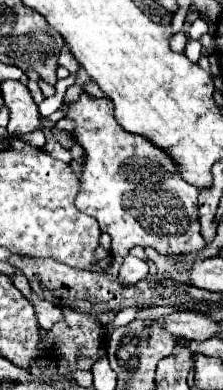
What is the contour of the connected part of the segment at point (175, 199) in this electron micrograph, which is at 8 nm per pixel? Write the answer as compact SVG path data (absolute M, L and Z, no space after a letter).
M81 94L77 102L65 102L65 106L69 106L67 118L77 124L73 136L85 150L75 206L83 214L93 216L99 222L101 232L111 236L113 264L109 274L117 276L123 258L135 246L149 246L165 256L205 248L197 216L199 190L175 172L173 160L149 140L125 132L113 116L111 100Z

